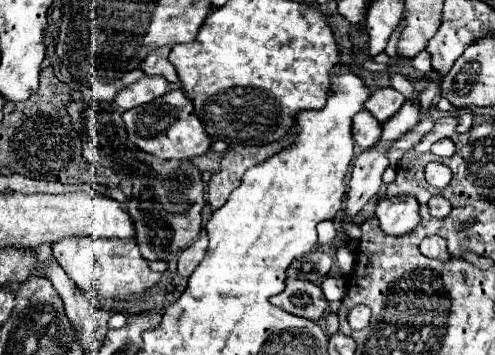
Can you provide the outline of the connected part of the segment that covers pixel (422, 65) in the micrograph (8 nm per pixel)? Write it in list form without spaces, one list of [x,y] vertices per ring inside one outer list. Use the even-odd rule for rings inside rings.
[[[426,50],[420,52],[416,57],[412,59],[413,67],[423,75],[428,75],[431,67],[430,54]]]

